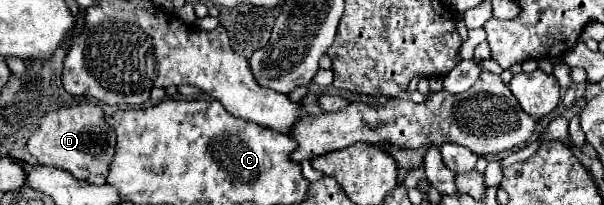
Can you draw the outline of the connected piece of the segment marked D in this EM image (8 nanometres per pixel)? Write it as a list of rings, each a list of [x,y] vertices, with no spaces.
[[[78,103],[50,111],[40,119],[40,127],[28,139],[28,151],[38,157],[40,165],[58,167],[70,171],[76,179],[86,179],[88,175],[108,173],[116,147],[116,135],[98,103]]]

